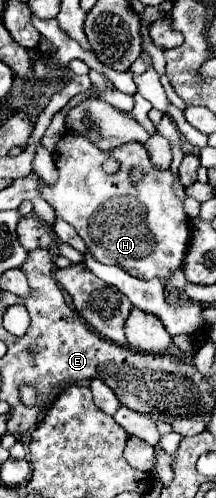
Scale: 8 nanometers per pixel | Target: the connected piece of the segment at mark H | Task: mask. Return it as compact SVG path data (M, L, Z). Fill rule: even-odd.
M67 132L57 142L57 170L59 180L55 186L41 182L41 196L55 208L59 218L77 230L87 244L87 252L101 264L125 268L135 278L159 278L165 284L165 292L175 292L171 278L183 268L189 246L189 218L183 212L183 200L173 190L175 176L171 168L155 168L143 144L133 142L111 152L101 152L83 136ZM109 158L121 164L117 174L103 170L103 162ZM133 166L145 172L143 182L137 186L129 180Z

